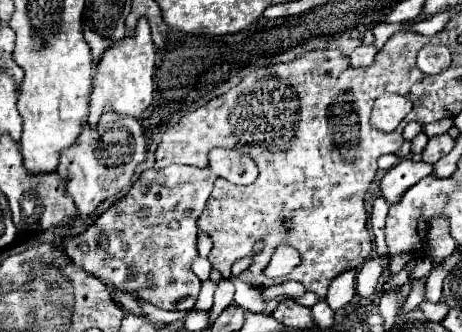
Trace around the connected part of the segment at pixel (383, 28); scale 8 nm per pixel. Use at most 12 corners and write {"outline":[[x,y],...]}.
{"outline":[[378,23],[372,33],[380,51],[390,39],[390,33],[400,29],[400,23]]}

